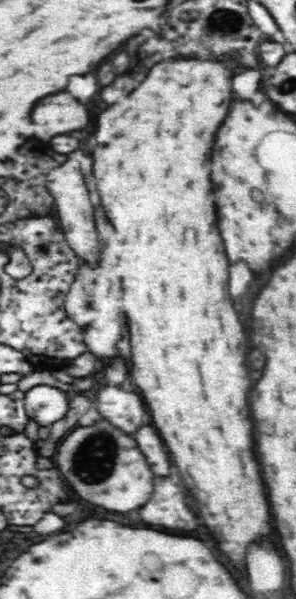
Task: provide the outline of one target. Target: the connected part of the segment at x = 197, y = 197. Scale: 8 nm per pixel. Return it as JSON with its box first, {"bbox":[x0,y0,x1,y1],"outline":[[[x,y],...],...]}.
{"bbox":[94,54,272,568],"outline":[[[178,54],[154,64],[146,80],[122,102],[110,104],[98,116],[94,174],[106,214],[130,248],[132,258],[132,270],[124,282],[124,306],[132,334],[132,376],[180,468],[184,484],[198,502],[206,526],[218,538],[220,550],[242,568],[246,546],[260,534],[270,532],[272,526],[260,468],[252,452],[248,394],[250,386],[259,381],[250,378],[250,372],[257,369],[252,363],[246,372],[244,366],[248,338],[230,300],[230,262],[224,242],[218,238],[218,218],[214,218],[212,204],[214,190],[208,188],[210,142],[214,142],[214,130],[226,118],[226,102],[234,98],[232,80],[236,68],[238,62],[234,58],[218,62],[204,60],[204,56],[184,58]]]}

